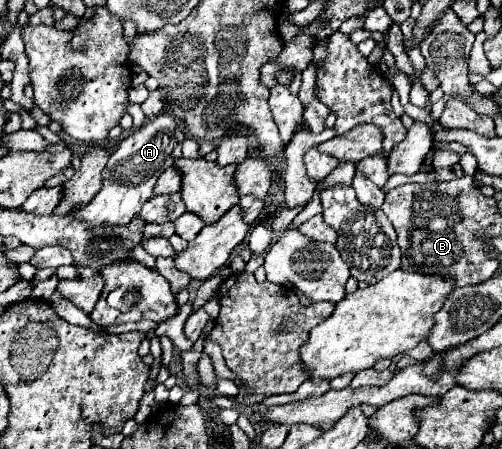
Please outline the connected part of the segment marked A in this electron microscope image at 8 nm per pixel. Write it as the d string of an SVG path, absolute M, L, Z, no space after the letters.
M158 114L152 120L148 120L142 128L130 132L114 150L110 156L106 168L102 170L104 186L102 190L92 198L92 202L74 214L78 220L90 224L90 228L96 228L98 224L128 224L142 208L146 200L152 198L154 186L158 176L174 166L176 158L182 158L182 142L186 138L186 132L178 126L178 122L170 114Z

